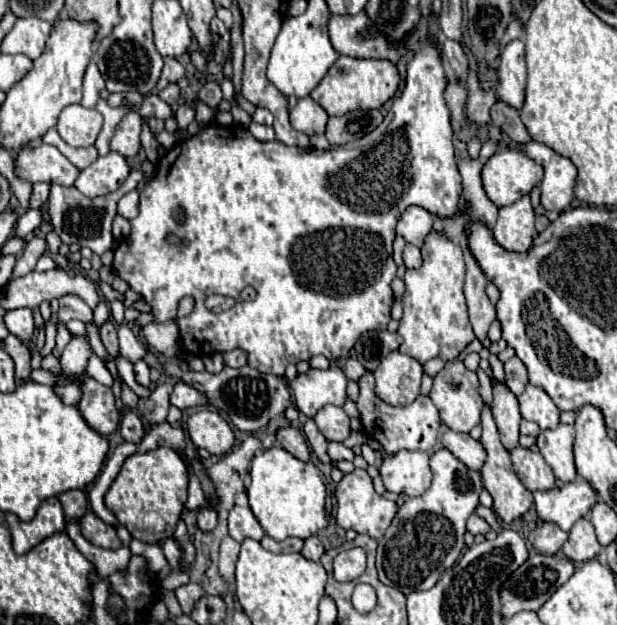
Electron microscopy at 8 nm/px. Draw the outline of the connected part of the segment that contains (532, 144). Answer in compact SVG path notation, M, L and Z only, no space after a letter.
M528 141L522 145L522 149L530 159L534 159L544 167L544 179L540 183L542 207L564 211L564 207L568 207L574 199L572 193L576 181L574 163L538 141Z

